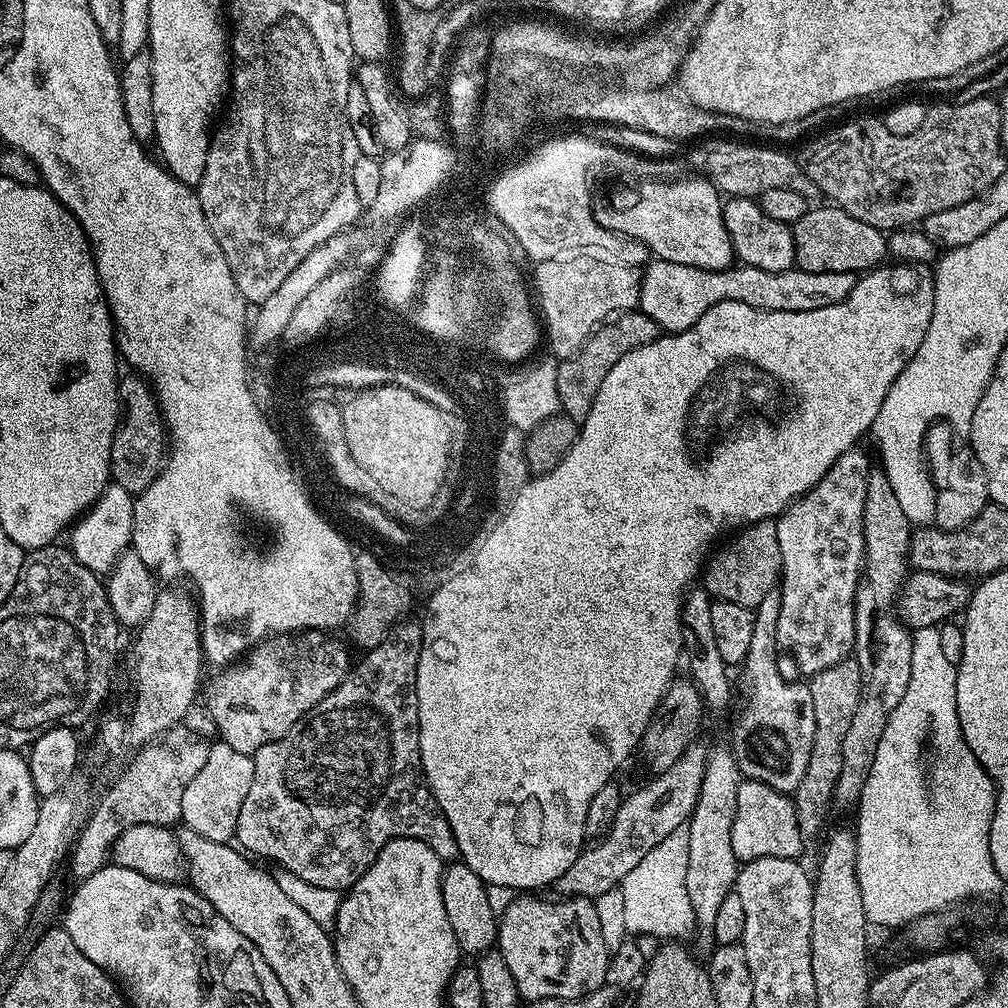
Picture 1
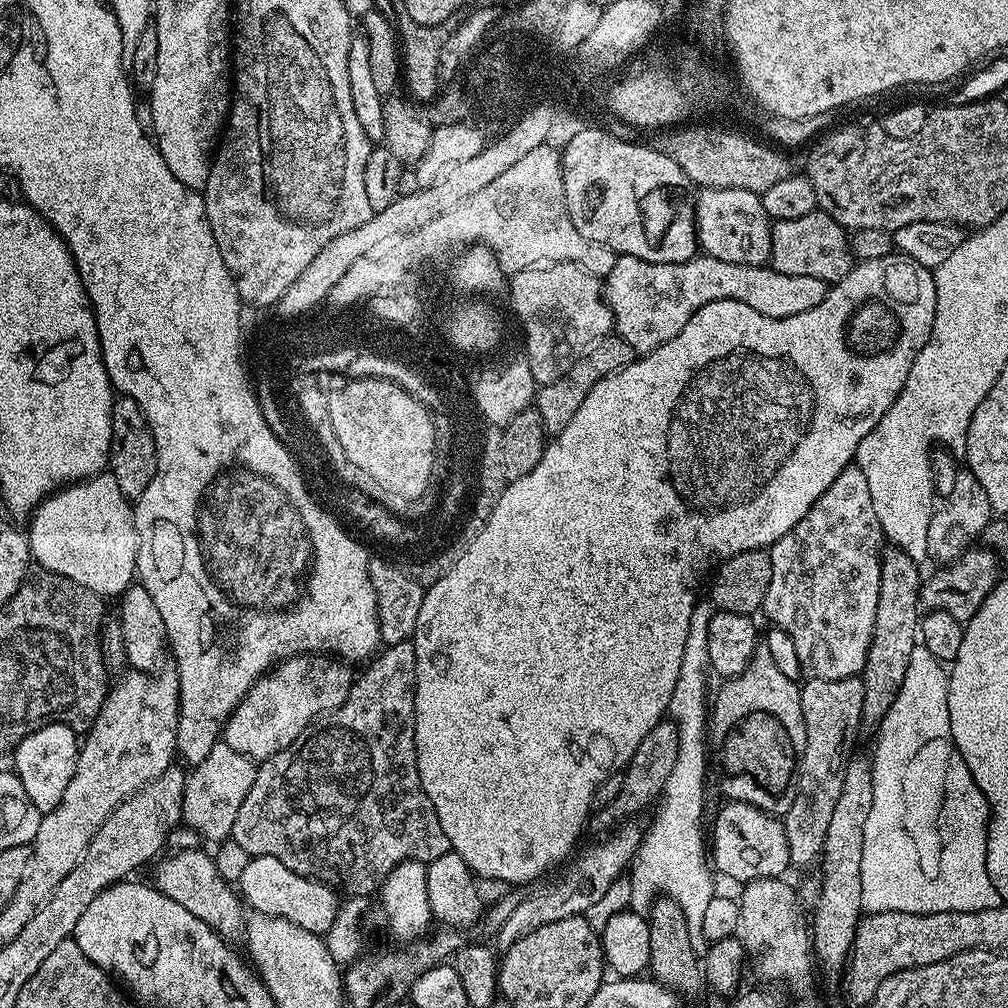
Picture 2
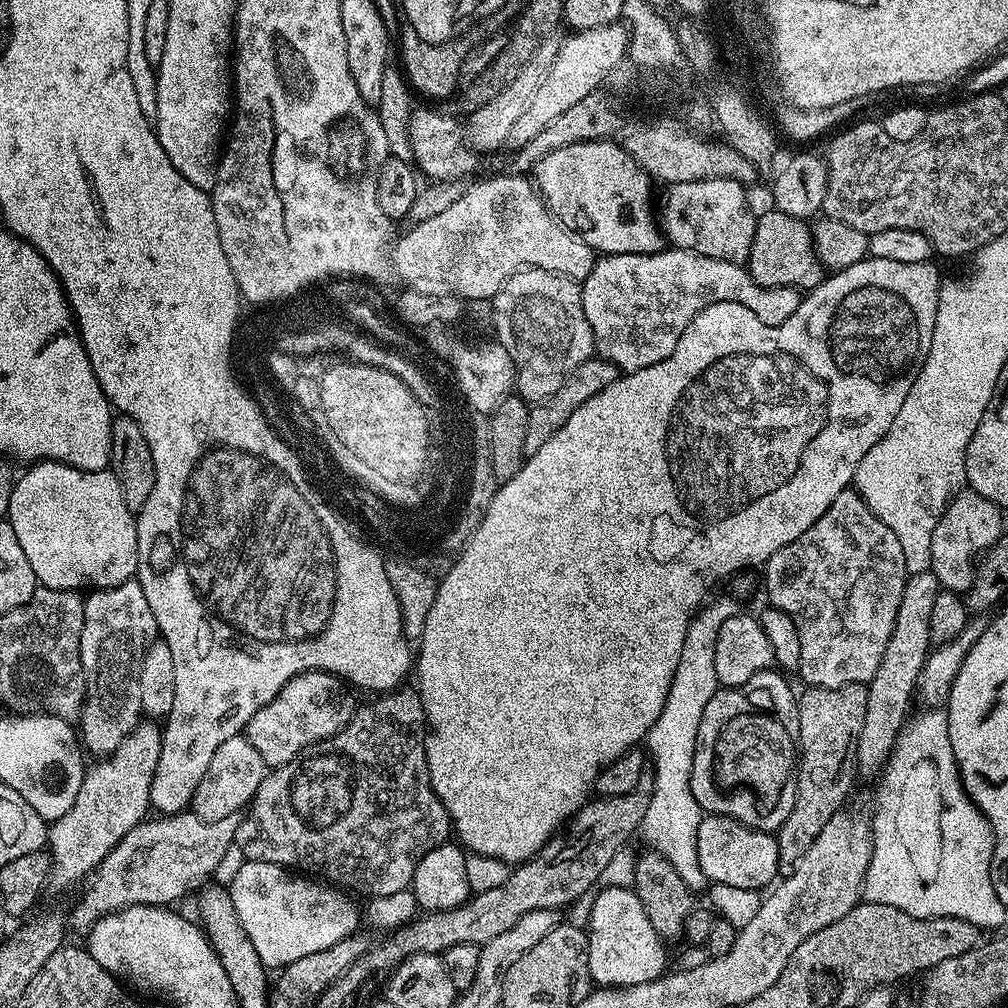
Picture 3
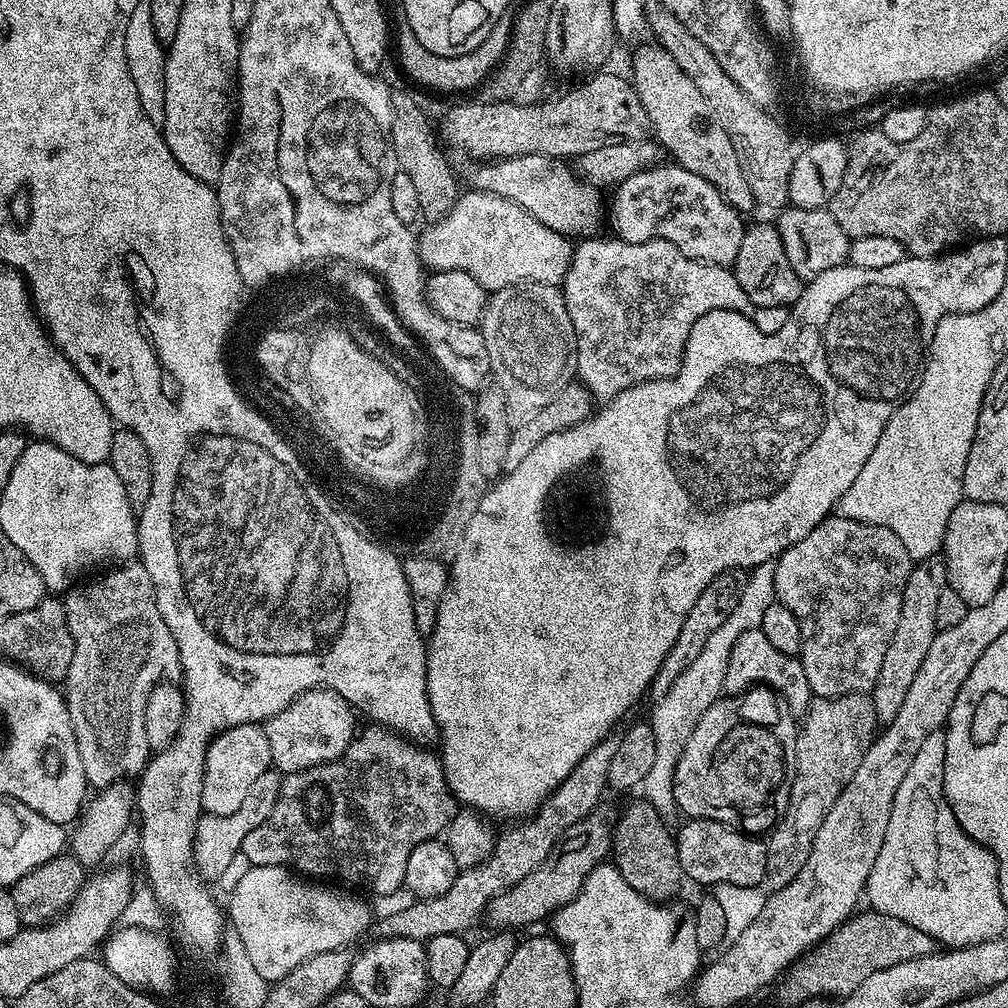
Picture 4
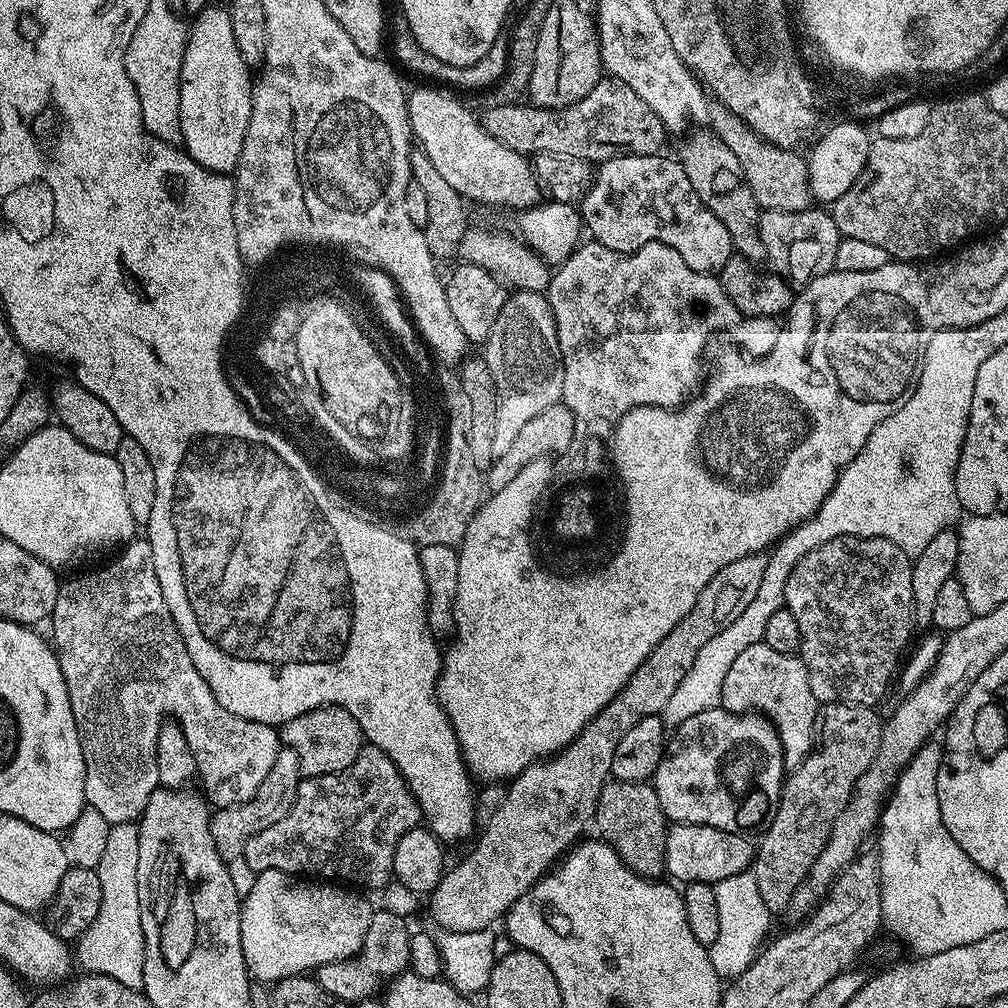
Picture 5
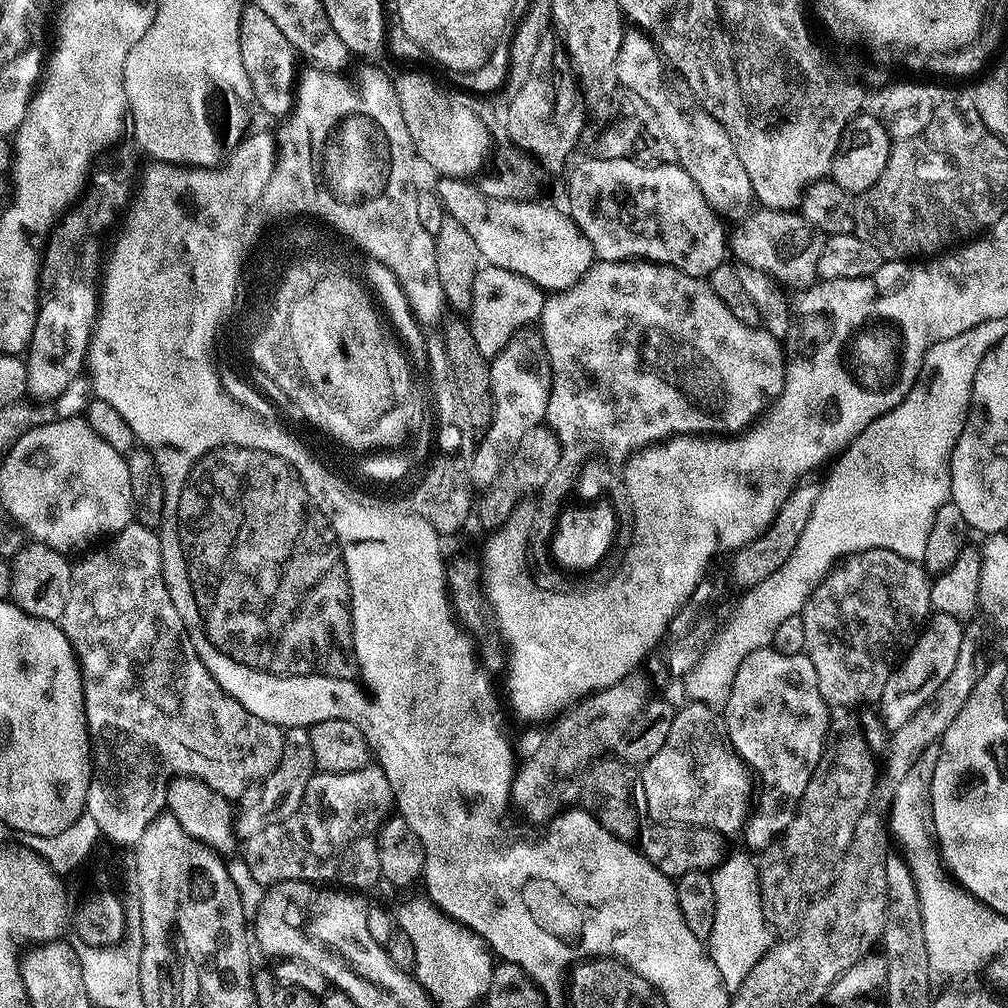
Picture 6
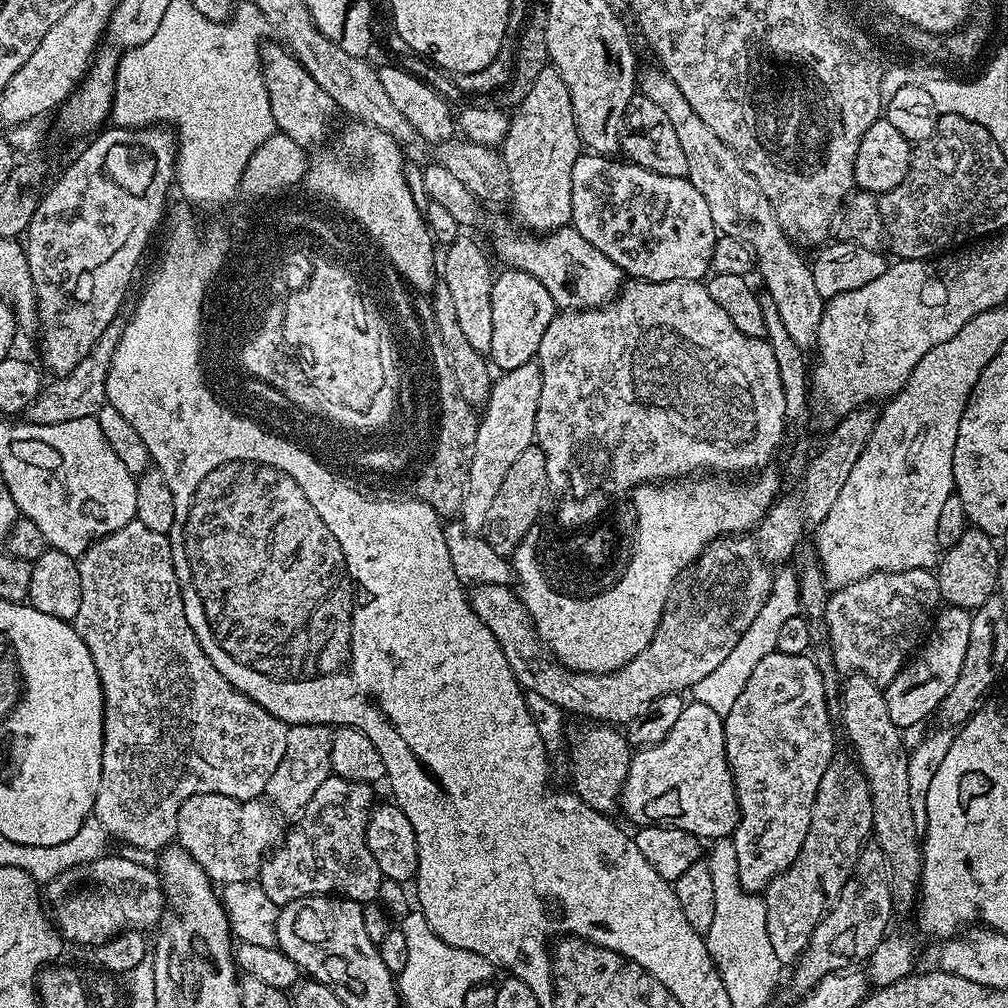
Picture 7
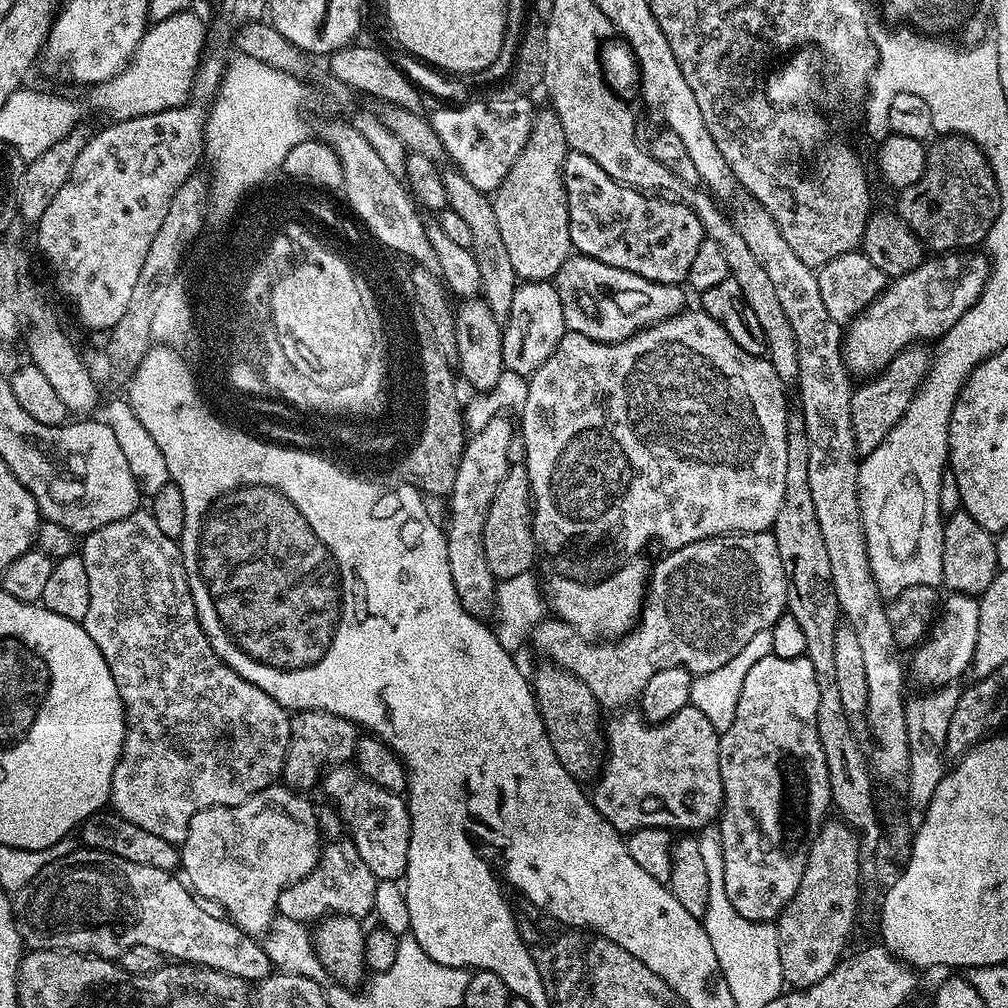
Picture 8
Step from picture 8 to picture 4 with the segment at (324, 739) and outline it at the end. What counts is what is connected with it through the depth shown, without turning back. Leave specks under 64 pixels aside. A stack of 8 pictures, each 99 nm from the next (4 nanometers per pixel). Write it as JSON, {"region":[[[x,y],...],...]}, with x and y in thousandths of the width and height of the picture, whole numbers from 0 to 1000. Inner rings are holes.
{"region":[[[273,764],[262,766],[256,771],[256,776],[248,783],[248,788],[244,788],[244,796],[232,804],[232,808],[217,810],[216,808],[199,809],[196,819],[192,822],[194,830],[192,831],[192,847],[190,852],[194,855],[194,861],[198,868],[207,875],[217,874],[218,869],[232,852],[232,847],[238,845],[240,835],[244,835],[244,830],[248,828],[248,823],[256,823],[264,812],[268,812],[268,804],[276,796],[278,787],[279,767]]]}

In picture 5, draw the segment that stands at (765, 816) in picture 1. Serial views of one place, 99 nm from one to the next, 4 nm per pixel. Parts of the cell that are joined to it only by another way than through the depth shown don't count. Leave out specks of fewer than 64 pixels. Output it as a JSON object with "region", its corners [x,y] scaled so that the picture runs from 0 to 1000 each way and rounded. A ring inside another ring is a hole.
{"region":[[[668,816],[661,824],[659,836],[659,863],[669,872],[675,873],[676,878],[688,875],[700,875],[709,878],[716,875],[716,871],[728,871],[728,867],[736,867],[747,860],[750,843],[747,834],[741,828],[732,825],[712,823],[708,819],[696,819],[695,817],[672,817]]]}

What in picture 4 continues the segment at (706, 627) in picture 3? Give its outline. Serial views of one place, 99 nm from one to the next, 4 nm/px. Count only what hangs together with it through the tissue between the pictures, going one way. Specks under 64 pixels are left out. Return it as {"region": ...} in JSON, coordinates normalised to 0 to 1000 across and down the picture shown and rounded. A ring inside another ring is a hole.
{"region":[[[769,559],[753,560],[742,567],[742,576],[736,585],[736,593],[732,593],[732,601],[724,605],[724,613],[700,633],[700,641],[677,669],[673,669],[673,677],[661,685],[661,688],[650,695],[647,702],[645,717],[649,724],[649,740],[653,740],[653,748],[649,748],[649,760],[645,768],[641,768],[637,779],[638,793],[648,798],[660,812],[672,809],[673,803],[669,792],[669,764],[673,760],[673,752],[677,752],[677,744],[681,736],[685,736],[685,728],[688,728],[688,720],[704,704],[708,695],[715,693],[718,687],[718,674],[720,673],[720,657],[724,657],[724,645],[740,625],[753,623],[756,609],[766,598],[771,596],[768,585]]]}

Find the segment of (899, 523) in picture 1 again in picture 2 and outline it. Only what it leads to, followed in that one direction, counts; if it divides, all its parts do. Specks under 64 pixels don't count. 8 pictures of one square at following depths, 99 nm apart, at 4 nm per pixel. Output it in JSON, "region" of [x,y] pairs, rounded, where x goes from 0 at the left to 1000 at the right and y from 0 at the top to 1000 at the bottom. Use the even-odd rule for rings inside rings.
{"region":[[[888,542],[878,543],[874,554],[875,577],[871,587],[871,609],[867,613],[867,629],[861,646],[861,656],[855,668],[857,676],[857,691],[855,692],[856,717],[872,719],[877,709],[883,704],[891,685],[895,681],[895,673],[899,669],[899,661],[903,657],[903,649],[911,641],[911,606],[909,599],[914,598],[915,582],[914,564]]]}

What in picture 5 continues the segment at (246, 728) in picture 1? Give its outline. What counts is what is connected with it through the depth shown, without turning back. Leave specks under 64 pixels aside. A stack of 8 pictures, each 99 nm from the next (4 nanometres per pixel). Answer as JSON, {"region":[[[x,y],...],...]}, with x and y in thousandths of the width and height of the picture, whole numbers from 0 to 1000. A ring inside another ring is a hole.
{"region":[[[332,700],[313,702],[304,708],[296,708],[296,712],[288,712],[277,723],[276,729],[281,741],[292,744],[296,748],[298,765],[303,771],[322,770],[343,764],[355,752],[363,735],[355,716],[346,706]]]}

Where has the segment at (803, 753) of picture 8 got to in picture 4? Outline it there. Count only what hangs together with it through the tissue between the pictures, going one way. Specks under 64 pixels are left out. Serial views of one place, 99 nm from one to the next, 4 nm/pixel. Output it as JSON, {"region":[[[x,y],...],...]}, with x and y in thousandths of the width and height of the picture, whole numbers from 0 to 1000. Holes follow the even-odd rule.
{"region":[[[753,623],[740,625],[740,629],[736,629],[736,633],[732,633],[728,639],[728,645],[724,645],[724,657],[720,657],[718,687],[724,690],[733,690],[747,681],[766,684],[787,704],[801,703],[808,693],[804,677],[800,677],[800,665],[794,660],[793,654],[768,644],[767,638]]]}

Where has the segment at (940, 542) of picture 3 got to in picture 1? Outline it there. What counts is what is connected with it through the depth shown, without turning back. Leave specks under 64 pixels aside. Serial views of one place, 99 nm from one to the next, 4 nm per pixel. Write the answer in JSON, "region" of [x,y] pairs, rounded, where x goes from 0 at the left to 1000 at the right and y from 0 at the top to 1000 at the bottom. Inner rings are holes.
{"region":[[[936,419],[925,421],[917,433],[917,451],[921,466],[925,469],[925,481],[929,484],[927,520],[936,528],[945,528],[966,518],[966,514],[970,514],[970,510],[974,510],[974,506],[982,499],[974,458],[970,458],[963,439],[948,440],[948,437],[949,430]]]}

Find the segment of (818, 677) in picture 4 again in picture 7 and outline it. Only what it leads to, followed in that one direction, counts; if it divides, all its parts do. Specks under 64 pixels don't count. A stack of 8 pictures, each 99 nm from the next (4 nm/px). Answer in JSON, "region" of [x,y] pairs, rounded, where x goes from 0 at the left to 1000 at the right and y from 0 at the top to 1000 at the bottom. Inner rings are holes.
{"region":[[[920,563],[894,567],[868,567],[828,584],[819,597],[815,619],[821,622],[819,639],[825,645],[825,655],[829,658],[830,668],[853,667],[871,680],[881,680],[910,646],[933,598],[931,577]]]}

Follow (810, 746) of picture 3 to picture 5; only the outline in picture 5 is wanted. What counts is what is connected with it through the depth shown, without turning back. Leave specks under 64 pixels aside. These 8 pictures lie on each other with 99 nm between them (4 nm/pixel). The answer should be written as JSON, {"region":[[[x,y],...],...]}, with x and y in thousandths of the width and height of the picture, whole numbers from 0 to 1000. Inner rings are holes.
{"region":[[[819,698],[813,703],[812,733],[809,735],[808,745],[792,761],[785,763],[784,769],[779,773],[778,783],[774,786],[774,799],[757,822],[758,830],[754,837],[752,833],[749,838],[748,864],[752,871],[752,884],[763,905],[773,907],[777,901],[781,902],[785,898],[788,887],[806,866],[808,855],[815,847],[823,831],[823,823],[845,790],[851,772],[855,772],[855,768],[859,768],[859,764],[867,756],[875,721],[875,710],[869,705],[868,701],[859,698]]]}

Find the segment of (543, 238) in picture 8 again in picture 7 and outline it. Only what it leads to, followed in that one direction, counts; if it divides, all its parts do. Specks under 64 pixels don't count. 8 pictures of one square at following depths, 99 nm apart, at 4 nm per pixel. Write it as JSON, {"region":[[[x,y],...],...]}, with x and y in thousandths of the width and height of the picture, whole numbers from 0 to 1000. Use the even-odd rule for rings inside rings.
{"region":[[[551,71],[541,72],[535,83],[525,89],[519,104],[507,112],[498,144],[506,203],[512,213],[511,221],[517,227],[543,232],[566,219],[567,174],[569,161],[576,153],[577,144],[562,85]]]}

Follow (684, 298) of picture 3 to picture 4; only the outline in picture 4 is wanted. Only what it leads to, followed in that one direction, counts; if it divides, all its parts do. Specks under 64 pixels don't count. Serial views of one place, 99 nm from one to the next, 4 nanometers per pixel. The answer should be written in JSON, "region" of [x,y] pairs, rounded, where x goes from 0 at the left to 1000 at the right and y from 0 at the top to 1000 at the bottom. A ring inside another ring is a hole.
{"region":[[[579,236],[568,245],[567,259],[562,268],[562,276],[558,283],[558,289],[562,296],[562,308],[565,312],[565,319],[569,323],[569,331],[571,332],[571,373],[574,380],[578,381],[592,398],[608,397],[610,393],[617,391],[617,387],[621,387],[630,381],[637,381],[646,377],[661,377],[664,373],[671,372],[675,367],[675,360],[679,354],[679,344],[688,319],[692,319],[692,315],[696,315],[696,312],[704,312],[704,308],[728,308],[732,312],[744,315],[748,319],[748,323],[752,323],[752,327],[761,330],[771,329],[776,327],[776,323],[780,323],[783,307],[746,302],[744,296],[740,296],[740,288],[736,288],[736,284],[732,284],[732,276],[725,265],[717,266],[711,262],[698,262],[694,258],[686,258],[681,252],[677,252],[677,248],[673,248],[673,244],[669,244],[660,238],[642,238],[636,242],[620,242],[614,236],[595,237]]]}

